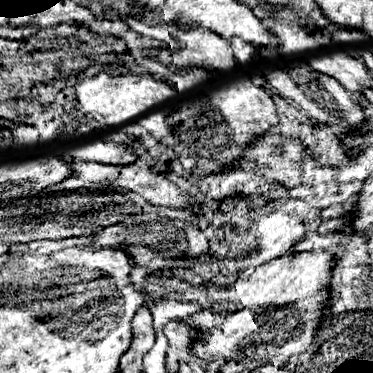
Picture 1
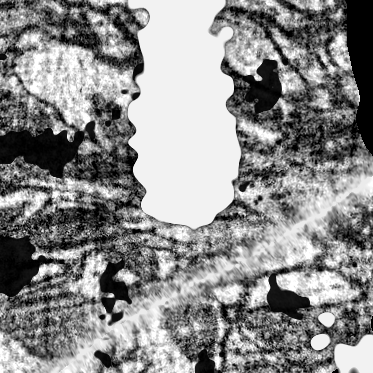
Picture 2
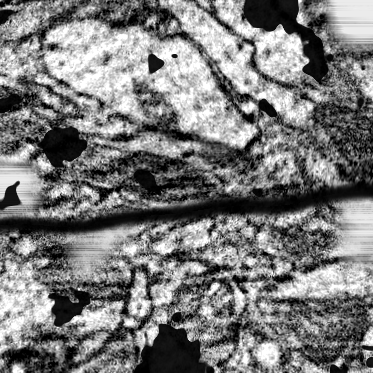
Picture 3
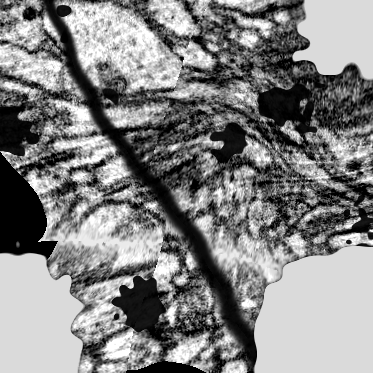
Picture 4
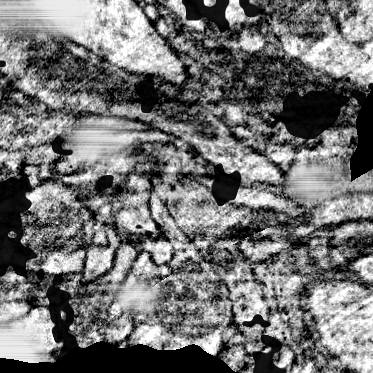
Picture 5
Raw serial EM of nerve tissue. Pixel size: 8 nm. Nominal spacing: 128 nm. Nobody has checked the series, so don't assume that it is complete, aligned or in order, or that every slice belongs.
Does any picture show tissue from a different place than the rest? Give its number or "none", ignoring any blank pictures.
none

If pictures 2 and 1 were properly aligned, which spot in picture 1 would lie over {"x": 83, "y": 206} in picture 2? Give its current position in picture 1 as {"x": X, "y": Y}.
{"x": 125, "y": 180}

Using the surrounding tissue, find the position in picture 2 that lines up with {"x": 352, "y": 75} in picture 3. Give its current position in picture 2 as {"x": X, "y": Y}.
{"x": 304, "y": 64}

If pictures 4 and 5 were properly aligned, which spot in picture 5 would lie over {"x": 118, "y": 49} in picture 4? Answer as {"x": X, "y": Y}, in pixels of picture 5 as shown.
{"x": 122, "y": 44}

